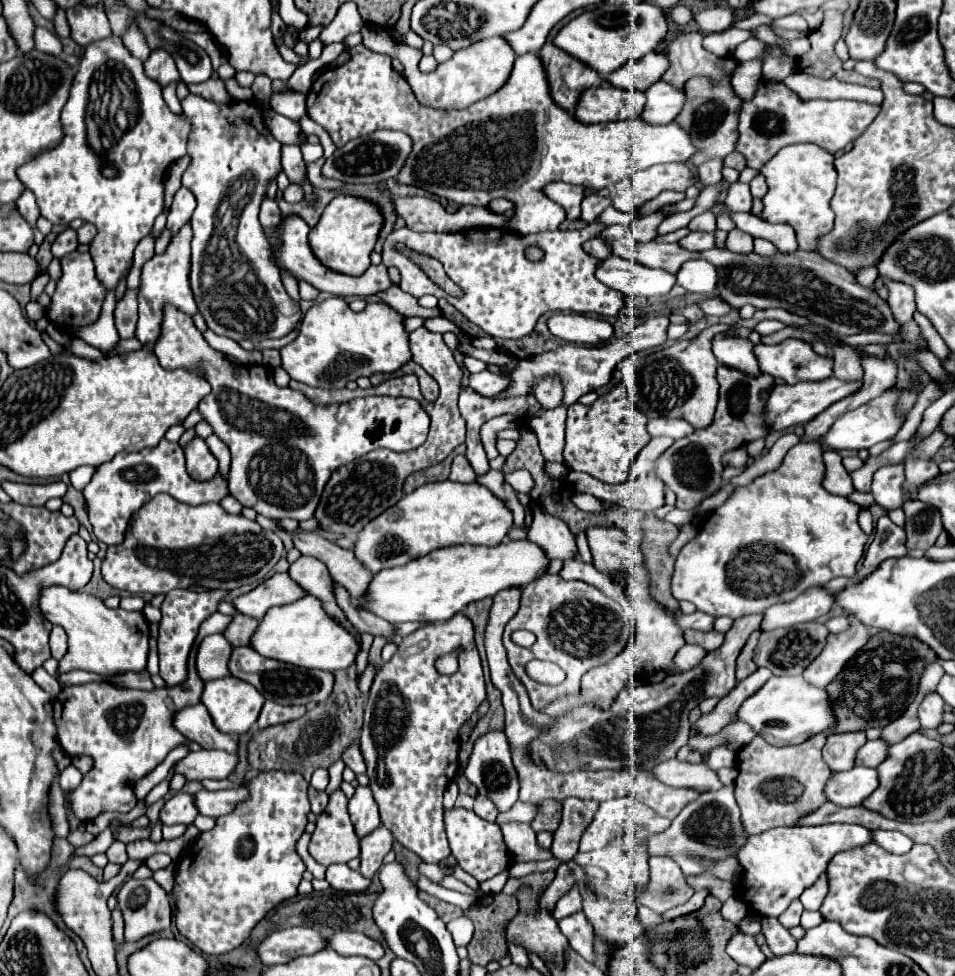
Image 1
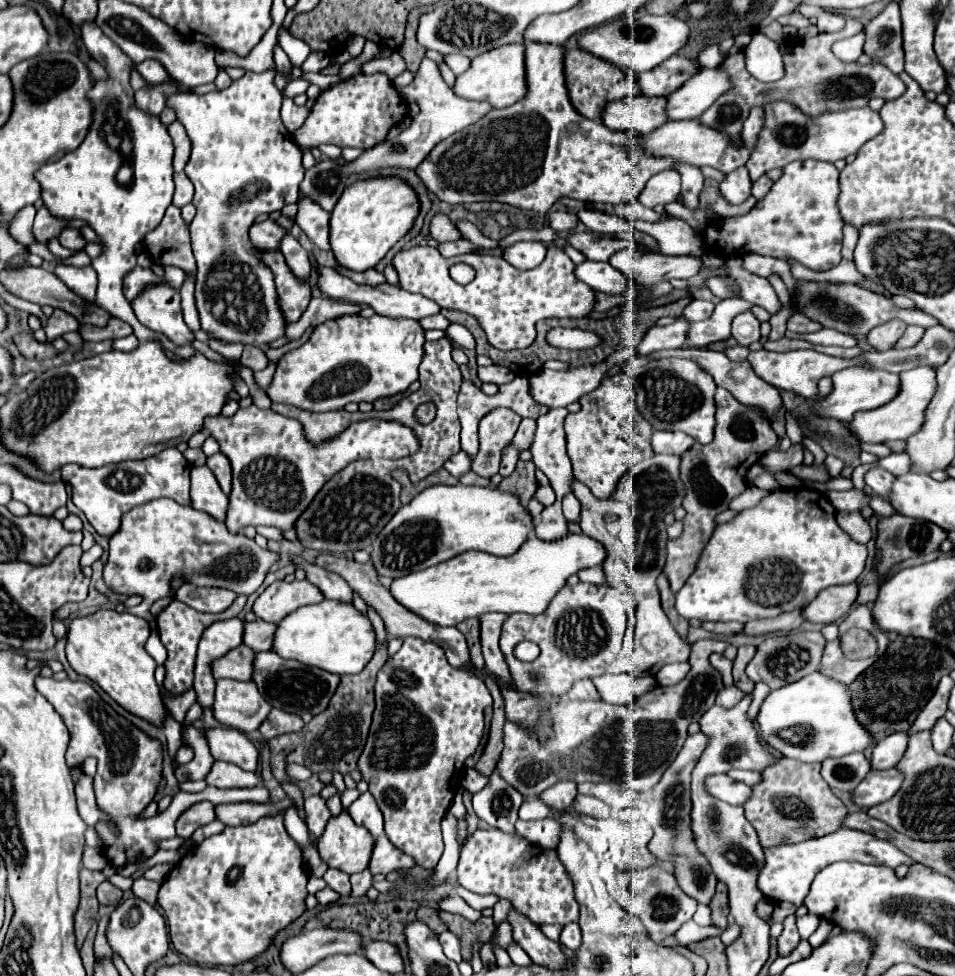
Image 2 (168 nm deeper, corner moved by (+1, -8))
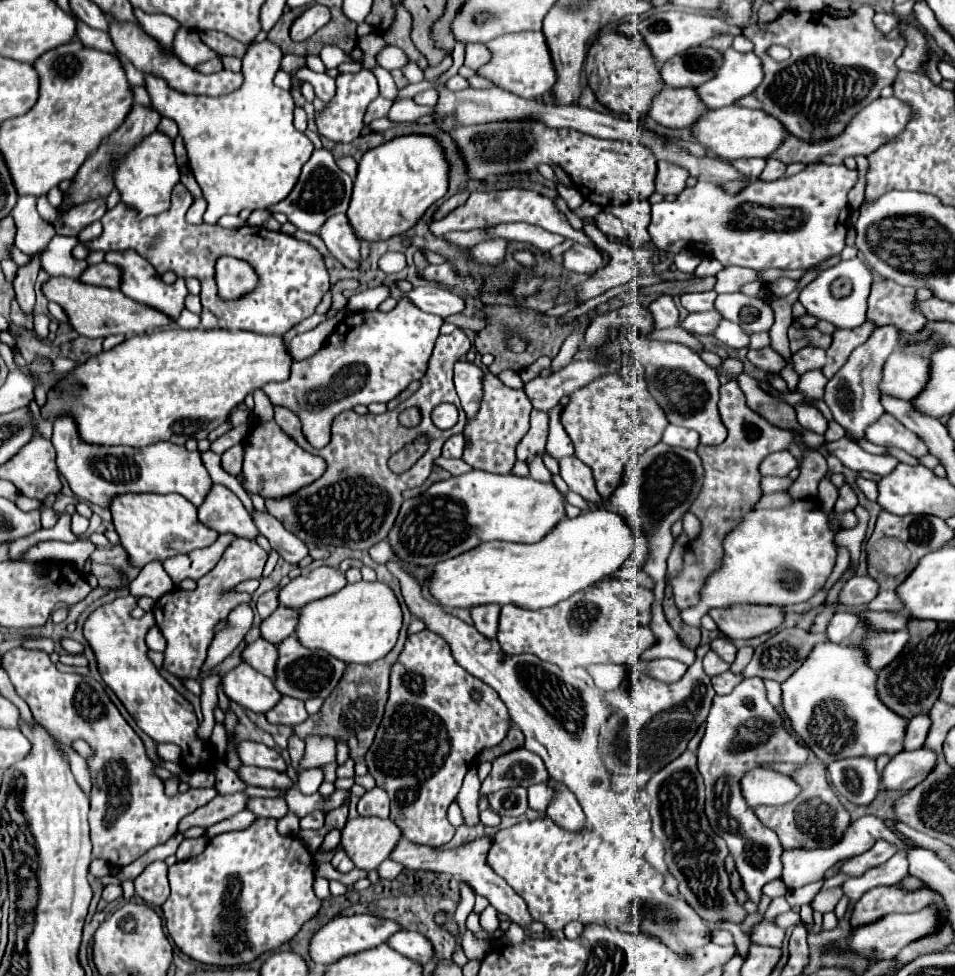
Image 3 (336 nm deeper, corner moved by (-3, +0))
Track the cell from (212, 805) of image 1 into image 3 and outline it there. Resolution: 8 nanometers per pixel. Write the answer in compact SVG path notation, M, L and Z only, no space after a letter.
M248 799L248 811L252 811L256 817L274 817L282 819L288 813L286 801L280 799Z

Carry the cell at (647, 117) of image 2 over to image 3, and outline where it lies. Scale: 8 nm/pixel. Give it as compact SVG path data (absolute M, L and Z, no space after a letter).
M664 87L650 103L648 117L672 129L690 127L706 111L694 89Z

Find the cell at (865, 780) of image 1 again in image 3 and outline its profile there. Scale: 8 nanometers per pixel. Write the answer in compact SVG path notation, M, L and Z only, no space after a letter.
M926 749L918 751L902 751L900 755L892 757L882 773L882 787L894 791L908 791L916 787L934 767L936 755Z

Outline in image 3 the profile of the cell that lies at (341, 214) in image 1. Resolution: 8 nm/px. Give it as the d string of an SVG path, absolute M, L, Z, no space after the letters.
M408 135L398 137L390 143L384 143L376 149L370 149L364 153L364 157L358 163L358 173L354 179L352 199L348 205L348 223L354 229L356 237L360 241L376 243L386 241L394 235L404 235L408 229L412 229L422 215L430 209L432 203L436 203L440 197L444 197L448 189L448 163L442 155L442 149L432 137L420 137L420 135Z

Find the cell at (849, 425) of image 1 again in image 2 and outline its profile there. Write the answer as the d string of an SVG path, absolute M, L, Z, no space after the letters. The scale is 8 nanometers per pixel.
M922 365L910 371L900 373L900 395L892 399L892 403L878 407L876 411L862 411L856 415L850 423L852 431L856 433L858 439L866 443L884 443L884 441L894 441L894 439L908 439L910 435L918 433L924 425L924 413L928 403L932 401L936 393L936 367Z

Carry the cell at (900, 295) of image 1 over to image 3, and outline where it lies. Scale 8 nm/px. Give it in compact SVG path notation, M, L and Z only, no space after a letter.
M894 325L878 327L860 347L856 347L856 351L852 351L852 355L842 365L842 369L826 383L824 403L830 407L834 421L838 421L854 439L864 437L866 427L872 425L884 413L884 407L880 403L880 393L878 393L880 371L884 361L896 349L900 339L902 335Z

